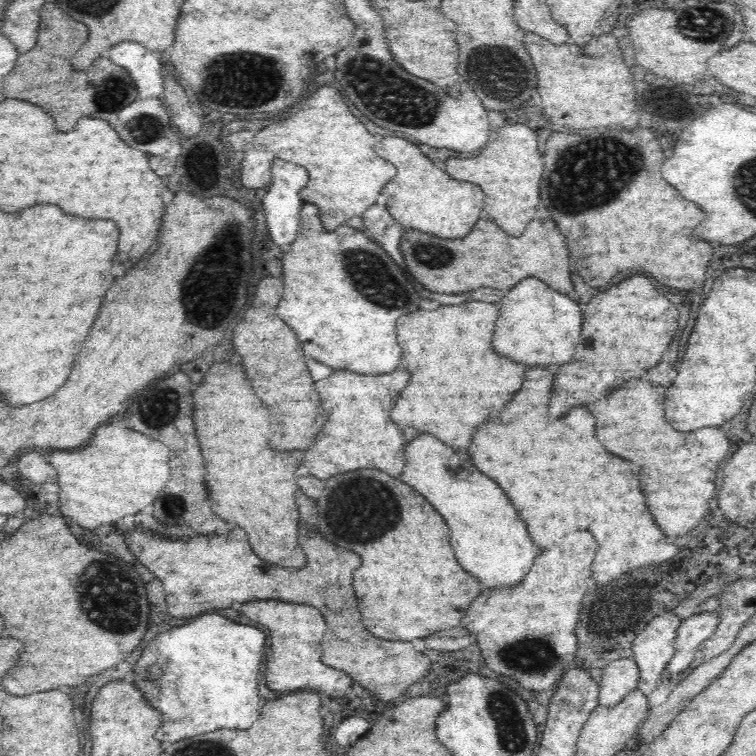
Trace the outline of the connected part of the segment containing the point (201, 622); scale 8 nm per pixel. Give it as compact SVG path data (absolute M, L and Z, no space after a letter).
M202 614L186 626L178 626L156 636L140 656L134 672L136 686L144 692L148 702L162 710L162 728L156 732L160 742L178 742L204 732L220 728L246 730L260 716L258 674L264 658L266 634L254 626L236 624L220 614Z

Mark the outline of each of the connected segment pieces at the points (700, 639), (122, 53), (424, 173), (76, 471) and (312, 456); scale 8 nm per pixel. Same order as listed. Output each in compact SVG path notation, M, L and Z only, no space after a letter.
M716 611L712 613L696 612L681 623L674 642L674 656L663 672L662 682L668 682L673 677L678 676L680 672L691 670L695 660L694 654L699 646L708 640L718 628L719 613Z
M122 41L108 49L104 56L130 72L130 76L134 79L134 88L138 91L136 99L162 96L163 64L160 63L160 56L156 52L136 41Z
M388 136L376 144L376 154L390 160L397 168L395 178L383 188L387 209L398 224L406 229L416 228L440 238L464 238L480 218L484 208L484 192L472 182L454 180L444 168L436 168L418 146L404 138Z
M112 424L100 426L84 450L54 452L48 461L57 470L62 516L83 529L115 525L128 514L138 514L156 500L171 477L168 445Z
M336 370L330 378L316 382L322 406L328 412L328 422L320 430L314 444L306 450L296 476L312 474L326 480L340 472L378 468L398 478L405 465L405 442L403 429L400 430L401 427L390 420L390 410L408 380L408 370L394 370L390 374L354 374L350 370Z

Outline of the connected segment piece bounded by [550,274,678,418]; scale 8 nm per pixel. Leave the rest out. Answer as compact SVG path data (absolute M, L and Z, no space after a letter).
M642 274L626 278L610 290L594 296L594 300L584 308L580 340L586 342L578 344L574 358L568 364L562 364L556 372L550 396L550 414L560 418L572 406L596 402L624 380L640 378L640 372L646 372L660 362L660 356L670 346L676 328L676 304L662 296Z

